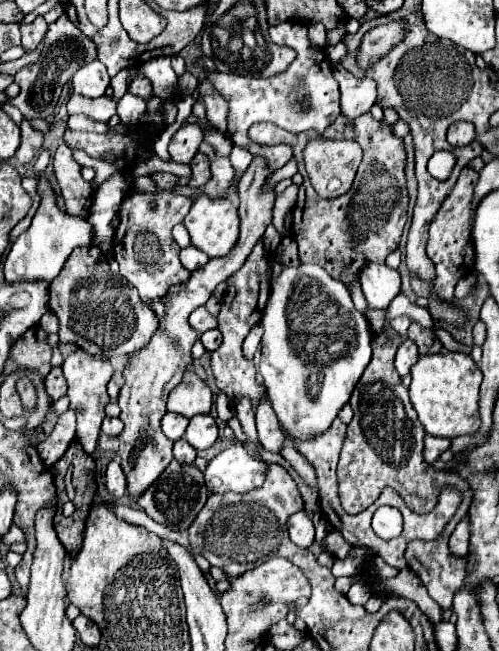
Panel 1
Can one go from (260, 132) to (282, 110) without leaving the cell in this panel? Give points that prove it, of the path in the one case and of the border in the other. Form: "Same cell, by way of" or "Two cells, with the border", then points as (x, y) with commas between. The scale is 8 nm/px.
Two cells, with the border (279, 144), (268, 146), (258, 144), (248, 136), (249, 129), (258, 122), (271, 122), (292, 134), (303, 134), (310, 131), (315, 131), (316, 133)

